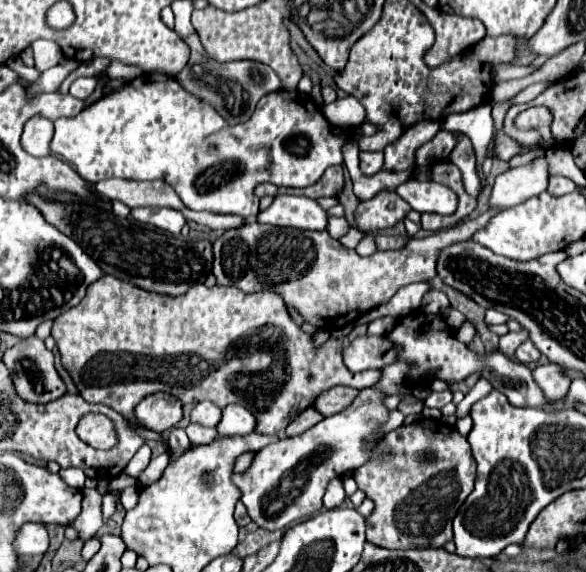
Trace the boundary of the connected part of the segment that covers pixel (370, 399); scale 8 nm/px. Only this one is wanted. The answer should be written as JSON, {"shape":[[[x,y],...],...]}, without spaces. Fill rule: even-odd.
{"shape":[[[374,389],[360,391],[344,411],[324,417],[316,427],[310,427],[296,437],[286,437],[260,449],[248,471],[232,473],[232,483],[240,489],[240,501],[246,505],[250,519],[262,529],[276,531],[318,513],[322,509],[322,495],[328,479],[348,469],[358,469],[368,463],[368,457],[372,457],[372,449],[380,441],[372,435],[388,419],[388,411],[382,407],[382,397],[384,395]],[[364,439],[372,441],[368,451],[362,451]]]}

